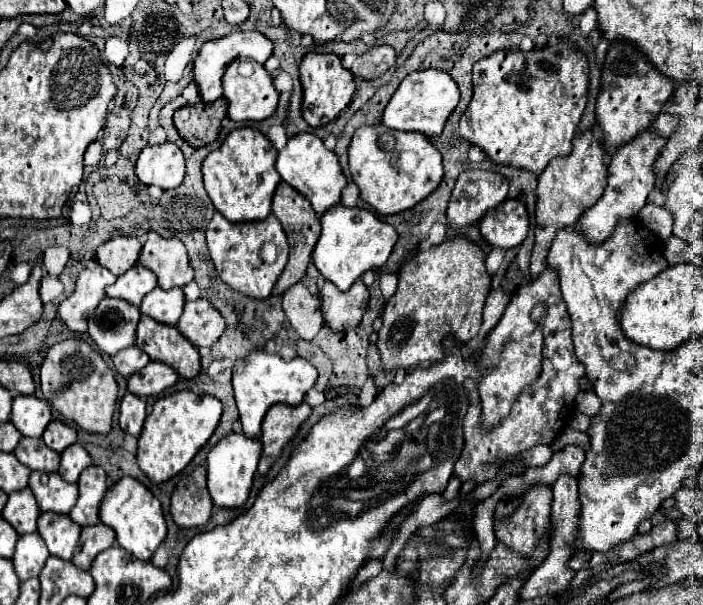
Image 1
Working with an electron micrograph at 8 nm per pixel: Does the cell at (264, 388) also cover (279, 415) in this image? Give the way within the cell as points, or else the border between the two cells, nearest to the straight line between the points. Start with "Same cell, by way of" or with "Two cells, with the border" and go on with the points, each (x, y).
Two cells, with the border (261, 440), (264, 417), (273, 406), (282, 404), (297, 407), (300, 406), (300, 403), (305, 402)

